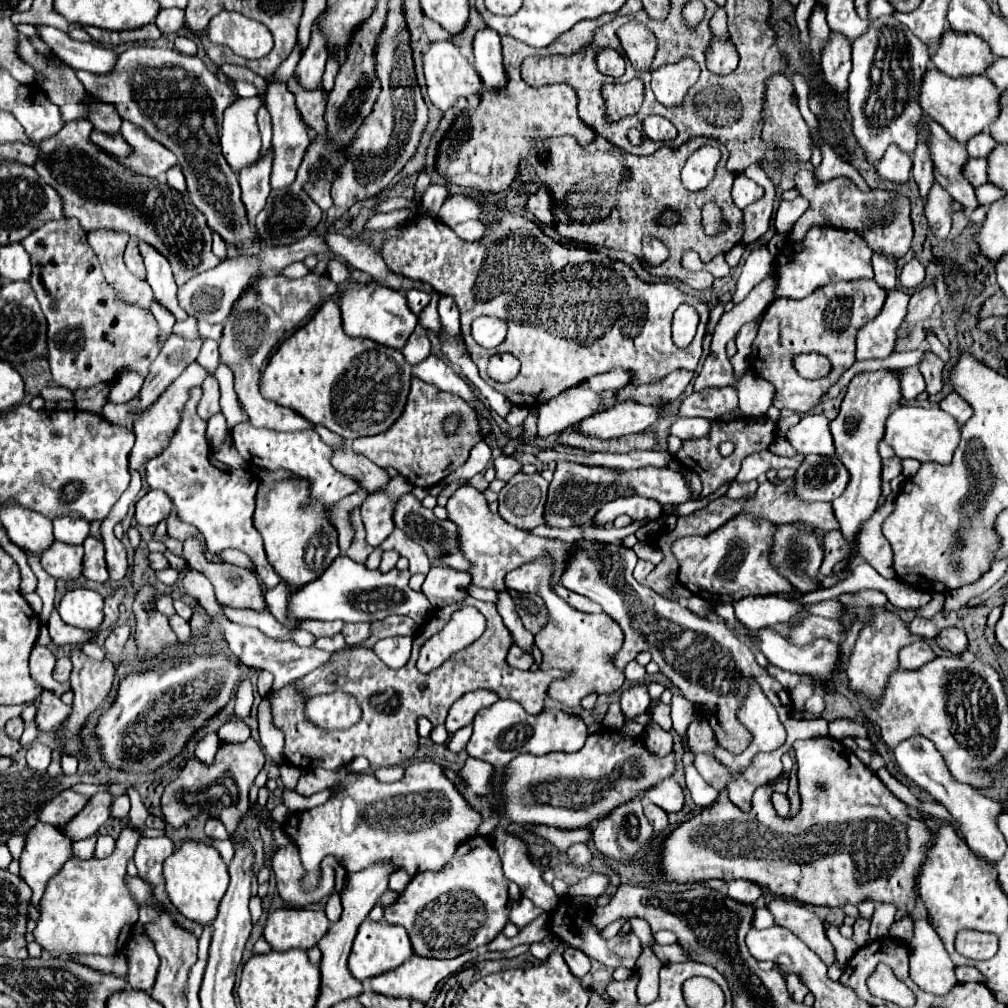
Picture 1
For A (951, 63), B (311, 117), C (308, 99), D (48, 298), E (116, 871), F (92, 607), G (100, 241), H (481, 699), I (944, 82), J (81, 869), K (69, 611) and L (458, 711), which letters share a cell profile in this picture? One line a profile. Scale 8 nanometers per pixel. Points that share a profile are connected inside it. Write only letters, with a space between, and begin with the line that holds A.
A
B C
D
E J
F K
G
H L
I

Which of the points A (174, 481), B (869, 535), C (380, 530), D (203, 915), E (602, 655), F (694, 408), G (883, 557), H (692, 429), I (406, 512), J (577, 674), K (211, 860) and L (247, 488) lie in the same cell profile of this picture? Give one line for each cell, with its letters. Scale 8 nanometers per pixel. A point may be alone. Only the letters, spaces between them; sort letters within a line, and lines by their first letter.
A L
B G
C
D K
E J
F
H
I

